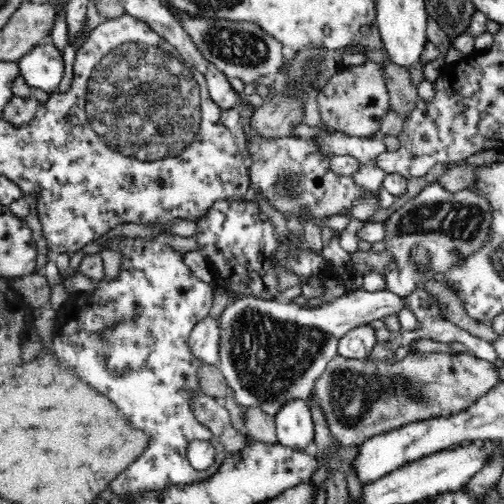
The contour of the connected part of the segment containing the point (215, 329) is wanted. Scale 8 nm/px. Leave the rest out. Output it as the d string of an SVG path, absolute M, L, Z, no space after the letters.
M210 316L198 322L190 334L190 347L192 347L194 355L200 357L206 364L218 364L220 362L220 350L222 350L220 317Z

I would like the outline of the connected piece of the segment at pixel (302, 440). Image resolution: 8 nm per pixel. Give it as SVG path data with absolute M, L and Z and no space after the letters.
M290 399L274 415L276 434L281 445L304 450L312 444L314 425L307 400Z

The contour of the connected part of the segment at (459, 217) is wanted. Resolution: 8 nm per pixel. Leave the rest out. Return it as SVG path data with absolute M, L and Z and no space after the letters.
M438 179L424 186L408 202L392 212L385 221L384 248L392 256L392 266L384 274L385 288L398 294L408 296L420 284L434 280L438 274L450 272L456 265L464 265L468 258L480 253L493 241L494 207L490 199L476 186L466 187L459 191L446 189Z

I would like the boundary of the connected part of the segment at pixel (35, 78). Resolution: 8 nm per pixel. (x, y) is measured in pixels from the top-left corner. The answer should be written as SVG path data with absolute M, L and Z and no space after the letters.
M50 41L36 46L18 61L20 75L32 89L39 88L48 93L58 90L64 78L64 55Z

